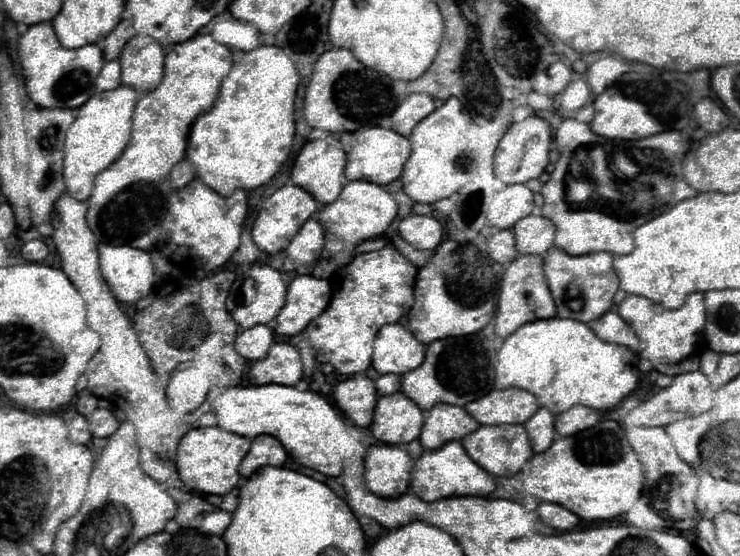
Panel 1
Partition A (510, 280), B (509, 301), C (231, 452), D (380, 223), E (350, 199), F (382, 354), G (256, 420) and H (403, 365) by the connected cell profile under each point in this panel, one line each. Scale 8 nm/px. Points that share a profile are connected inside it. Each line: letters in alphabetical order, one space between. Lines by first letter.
A B
C
D E
F H
G

